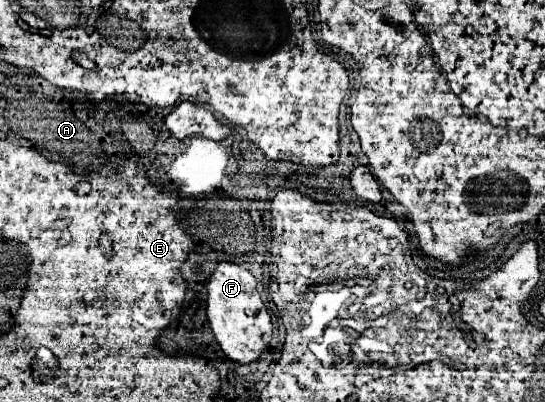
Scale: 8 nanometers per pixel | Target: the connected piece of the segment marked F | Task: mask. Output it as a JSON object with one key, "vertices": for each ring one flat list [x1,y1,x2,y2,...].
{"vertices":[[221,261,207,283,207,321,223,353,239,363,261,357,271,341,271,317,257,293,255,277,237,263]]}

